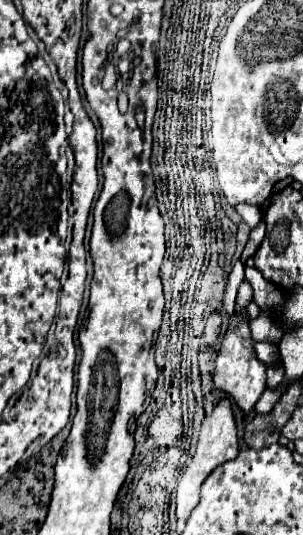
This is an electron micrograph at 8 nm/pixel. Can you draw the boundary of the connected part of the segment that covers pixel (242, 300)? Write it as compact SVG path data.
M244 280L238 288L238 305L246 311L246 303L253 300L253 289L248 281Z

